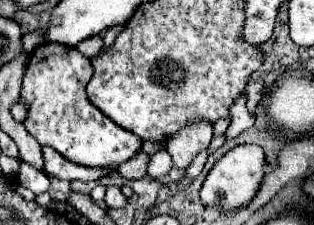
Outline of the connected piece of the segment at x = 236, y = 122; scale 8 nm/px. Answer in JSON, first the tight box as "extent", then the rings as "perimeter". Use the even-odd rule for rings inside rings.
{"extent":[225,91,255,139],"perimeter":[[[245,91],[241,93],[241,97],[237,97],[237,101],[233,101],[233,105],[229,107],[229,113],[231,113],[231,125],[225,133],[227,139],[237,137],[241,131],[249,129],[255,123],[255,115],[249,113],[245,107]]]}

